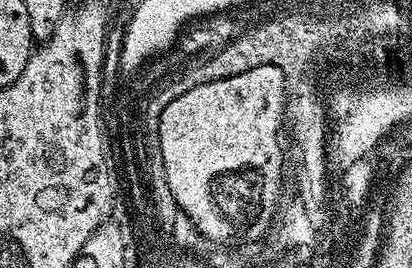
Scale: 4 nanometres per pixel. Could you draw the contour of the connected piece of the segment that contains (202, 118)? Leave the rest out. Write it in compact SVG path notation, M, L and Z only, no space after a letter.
M256 66L252 67L252 71L244 71L240 75L232 75L228 79L216 79L212 83L204 83L200 87L194 87L192 91L185 91L181 101L175 101L170 109L167 109L166 116L162 118L162 148L165 149L167 173L170 176L170 185L174 186L174 193L178 194L178 199L182 201L182 205L186 207L187 212L194 216L194 221L198 221L198 225L202 225L202 229L206 229L206 233L210 233L210 237L218 237L218 241L226 241L226 237L258 237L258 233L262 233L262 225L266 225L266 221L270 221L270 209L277 209L278 197L281 195L281 181L278 180L278 172L284 169L284 147L282 151L282 121L284 125L284 114L288 109L288 98L286 96L285 77L280 71L280 67L274 66Z

